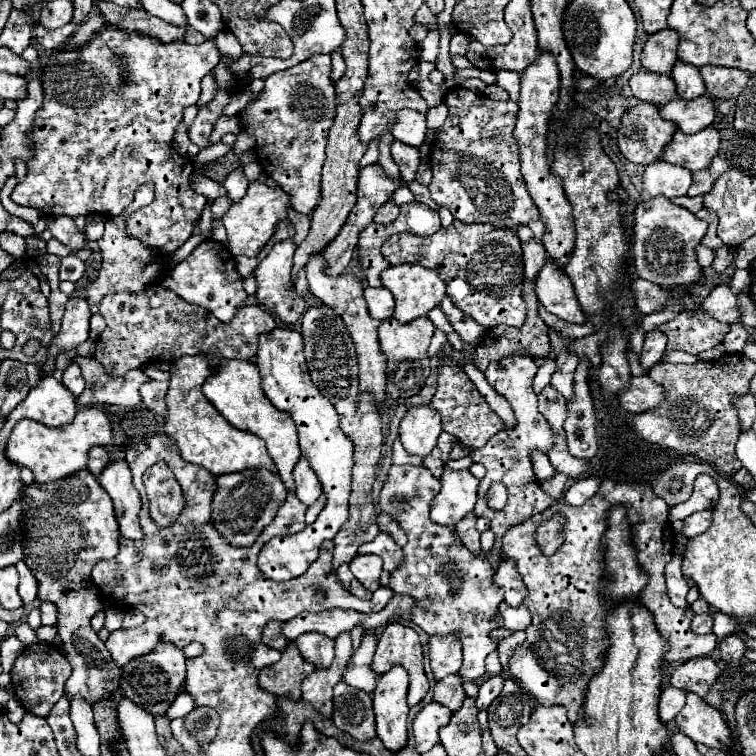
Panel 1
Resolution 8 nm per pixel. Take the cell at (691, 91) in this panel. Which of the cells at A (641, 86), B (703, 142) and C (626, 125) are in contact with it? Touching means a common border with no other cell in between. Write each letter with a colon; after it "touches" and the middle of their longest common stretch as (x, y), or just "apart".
A: touches (674, 85)
B: apart
C: apart

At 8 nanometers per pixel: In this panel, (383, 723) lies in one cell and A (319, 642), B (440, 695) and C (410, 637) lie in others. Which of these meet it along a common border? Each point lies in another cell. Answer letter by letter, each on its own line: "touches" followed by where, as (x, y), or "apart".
A: apart
B: apart
C: touches (408, 680)

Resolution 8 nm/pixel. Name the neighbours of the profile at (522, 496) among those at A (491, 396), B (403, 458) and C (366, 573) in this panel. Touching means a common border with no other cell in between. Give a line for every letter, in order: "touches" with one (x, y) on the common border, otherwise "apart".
A: touches (508, 402)
B: apart
C: apart

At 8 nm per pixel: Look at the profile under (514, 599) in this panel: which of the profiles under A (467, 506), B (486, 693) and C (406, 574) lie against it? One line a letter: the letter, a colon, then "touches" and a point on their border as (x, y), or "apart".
A: apart
B: apart
C: touches (497, 584)

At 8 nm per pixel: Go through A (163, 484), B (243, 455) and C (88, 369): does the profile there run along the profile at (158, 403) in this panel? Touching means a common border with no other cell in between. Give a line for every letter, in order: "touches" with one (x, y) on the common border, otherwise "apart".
A: apart
B: touches (165, 399)
C: touches (139, 390)

